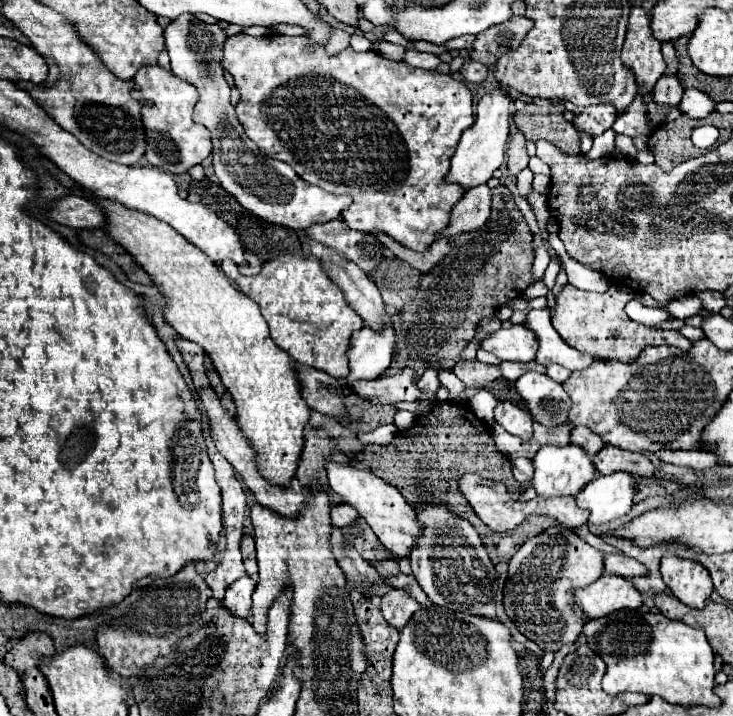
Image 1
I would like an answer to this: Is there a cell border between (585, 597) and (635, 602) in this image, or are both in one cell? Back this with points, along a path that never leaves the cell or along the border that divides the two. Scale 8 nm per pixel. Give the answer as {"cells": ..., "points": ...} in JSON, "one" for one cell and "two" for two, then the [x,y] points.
{"cells":"one","points":[[610,594]]}

